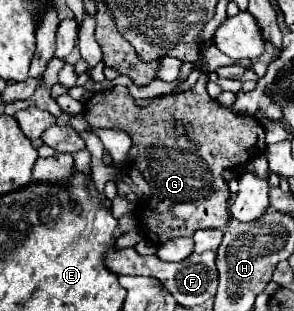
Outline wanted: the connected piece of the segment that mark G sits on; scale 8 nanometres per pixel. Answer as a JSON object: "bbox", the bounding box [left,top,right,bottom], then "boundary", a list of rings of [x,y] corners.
{"bbox":[84,77,266,245],"boundary":[[[200,77],[196,87],[188,93],[156,97],[148,107],[136,107],[130,93],[110,93],[110,89],[94,93],[84,105],[84,117],[94,127],[110,127],[126,131],[132,139],[132,147],[128,153],[126,165],[130,169],[140,171],[140,175],[150,183],[152,195],[146,201],[140,201],[136,207],[138,223],[144,231],[144,237],[156,245],[174,239],[174,237],[192,237],[198,229],[214,229],[224,227],[228,223],[226,201],[230,197],[228,185],[222,179],[222,171],[230,167],[238,167],[244,161],[256,157],[256,153],[264,153],[266,149],[265,128],[256,121],[254,116],[244,116],[232,113],[214,103],[214,99],[206,93],[208,77]]]}

